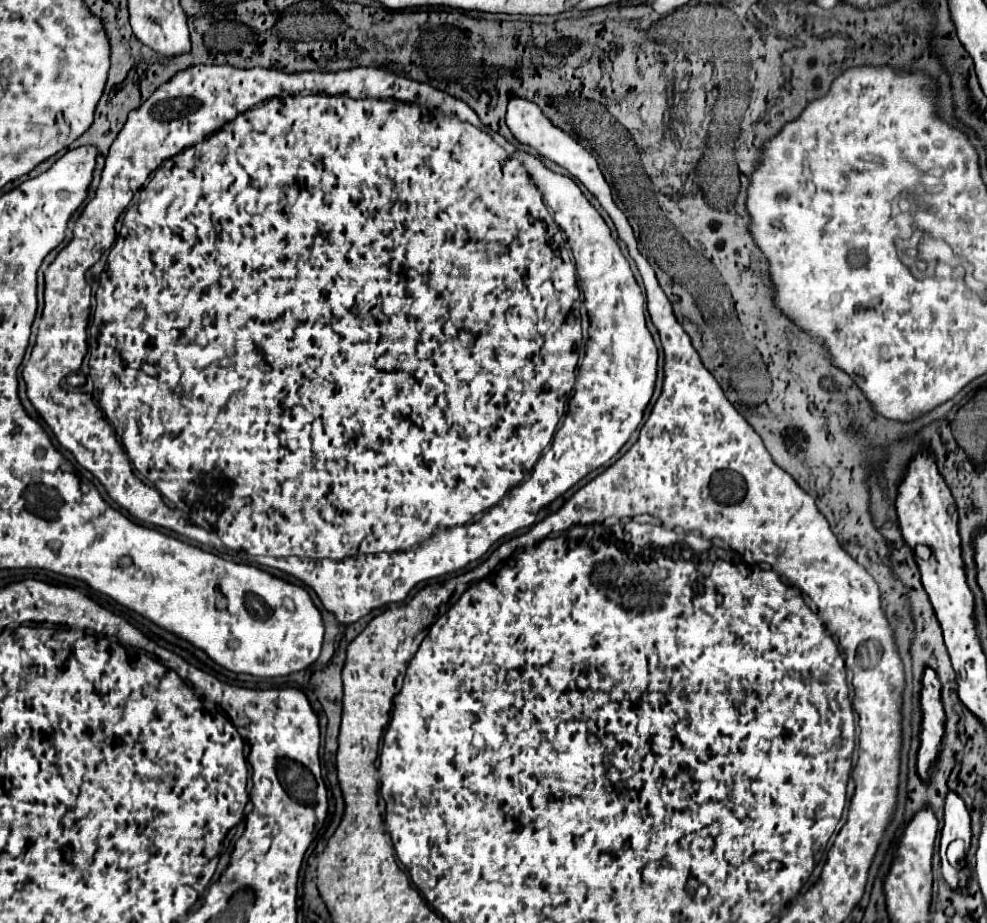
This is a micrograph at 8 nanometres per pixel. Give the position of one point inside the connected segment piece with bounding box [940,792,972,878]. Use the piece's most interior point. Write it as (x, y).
(956, 826)

